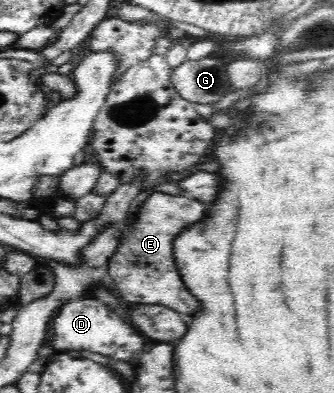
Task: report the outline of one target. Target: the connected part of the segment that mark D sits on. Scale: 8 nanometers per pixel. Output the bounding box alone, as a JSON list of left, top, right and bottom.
[49,295,144,364]

